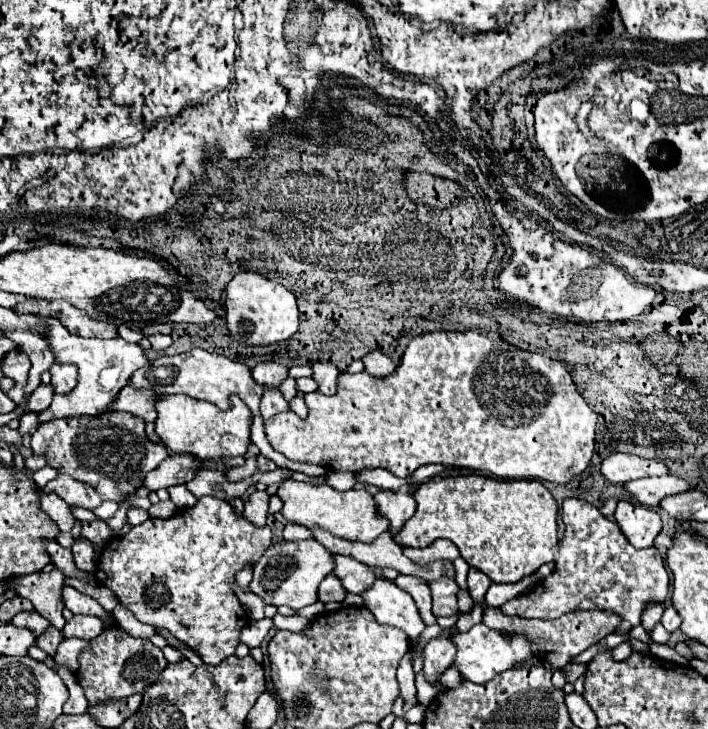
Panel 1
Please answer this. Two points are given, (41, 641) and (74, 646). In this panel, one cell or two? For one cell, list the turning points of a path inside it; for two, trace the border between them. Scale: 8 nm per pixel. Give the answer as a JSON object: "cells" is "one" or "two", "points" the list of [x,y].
{"cells":"two","points":[[51,659],[56,655],[56,650],[58,649],[58,646],[64,639]]}

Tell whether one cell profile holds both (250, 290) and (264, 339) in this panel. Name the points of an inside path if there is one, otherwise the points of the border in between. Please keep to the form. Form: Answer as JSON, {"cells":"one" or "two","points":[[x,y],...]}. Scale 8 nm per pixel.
{"cells":"one","points":[[280,308],[269,335]]}

